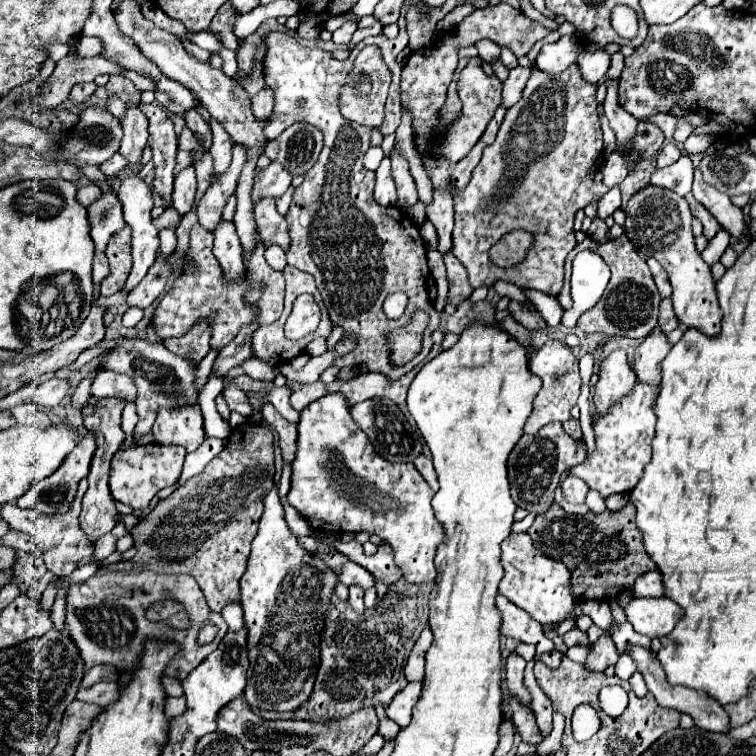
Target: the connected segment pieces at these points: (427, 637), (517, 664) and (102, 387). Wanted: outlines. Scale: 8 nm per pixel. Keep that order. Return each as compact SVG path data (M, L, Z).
M425 627L421 637L417 639L411 655L409 655L409 661L405 665L405 679L407 681L421 681L423 679L423 671L425 671L425 653L427 649L431 647L433 643L433 635L431 635L431 629Z
M511 653L505 663L507 689L523 707L531 707L531 695L523 685L523 669L525 669L525 659L519 657L517 653Z
M101 371L93 385L93 395L97 399L103 397L115 397L115 399L125 399L125 401L135 401L137 399L137 387L129 375L113 373L113 371Z

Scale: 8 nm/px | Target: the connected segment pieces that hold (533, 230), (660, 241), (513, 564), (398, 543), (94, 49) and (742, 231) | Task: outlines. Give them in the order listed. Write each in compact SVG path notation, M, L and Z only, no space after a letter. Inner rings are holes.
M577 63L569 65L569 67L567 67L563 73L559 73L559 75L547 75L547 73L539 71L539 69L533 69L533 73L531 73L531 77L529 77L529 81L527 81L527 85L525 85L525 89L523 89L523 97L521 97L513 107L507 109L507 115L505 115L505 119L503 119L503 123L501 123L501 129L499 129L499 133L497 133L497 139L495 139L489 147L485 147L479 165L473 169L473 177L471 177L469 185L467 185L463 191L459 191L459 193L453 193L453 191L451 191L453 201L455 201L455 203L453 203L453 205L455 205L455 229L453 229L453 249L451 249L451 251L453 251L453 255L461 261L461 265L467 269L467 273L469 273L469 283L471 283L473 289L483 287L483 285L485 285L485 287L491 287L491 285L497 283L497 281L507 281L507 283L513 283L513 285L521 287L523 291L525 291L525 289L537 289L537 291L543 291L543 293L553 295L553 297L561 291L561 287L563 287L563 261L565 261L567 253L573 249L573 219L575 219L575 213L577 213L579 209L583 209L585 205L599 201L599 199L605 195L605 191L607 191L605 185L595 185L595 181L593 181L595 173L597 173L597 171L601 169L601 165L603 165L603 133L601 133L601 125L599 125L599 113L597 113L597 99L595 99L595 93L597 93L597 85L595 85L595 83L589 83L589 81L585 81L585 79L581 77L581 71L579 71ZM515 229L521 229L521 231L531 233L531 235L533 235L533 245L527 249L527 255L525 255L525 259L523 259L521 265L517 265L517 267L513 267L513 269L501 269L501 267L497 267L497 265L491 261L489 249L491 249L493 243L499 241L505 233L515 231Z
M647 185L643 191L633 195L627 205L625 235L635 245L641 257L653 255L667 269L673 287L673 311L679 325L685 325L687 329L697 329L709 337L717 337L721 331L721 309L717 303L711 269L695 251L689 203L673 191Z
M527 533L509 535L501 545L501 563L505 567L505 577L499 585L499 593L507 597L517 607L525 609L539 623L561 623L567 613L575 605L575 597L571 595L571 573L561 561L553 561L541 555Z
M333 393L333 395L325 395L321 399L317 399L317 403L311 403L309 407L305 407L301 411L301 421L297 425L299 429L299 439L297 439L297 455L295 455L295 461L293 461L293 483L291 483L291 489L287 493L287 501L299 511L299 515L303 519L307 519L307 523L317 529L317 531L327 531L327 533L341 533L341 531L351 531L351 533L359 533L359 531L367 531L367 533L377 533L383 541L387 541L393 551L395 551L395 563L399 565L399 569L403 571L403 577L409 581L409 583L429 583L435 579L435 565L433 565L433 557L435 557L435 551L437 551L437 543L441 543L441 537L443 537L443 527L439 525L439 521L435 519L433 515L433 507L431 507L431 499L433 499L433 491L431 487L423 481L423 477L419 475L419 471L415 469L413 463L389 463L385 459L381 459L375 451L373 451L373 445L369 443L367 435L355 425L355 421L351 419L349 415L349 403L345 401L345 397L341 393Z
M83 35L79 39L79 45L75 49L75 55L79 55L79 57L95 57L101 51L103 51L103 45L101 45L101 41L97 37L85 37Z
M695 167L695 179L693 179L691 193L719 221L721 229L725 229L733 239L751 237L743 211L739 207L735 207L727 195L719 193L715 187L709 187L705 183L705 179L701 179L699 167Z

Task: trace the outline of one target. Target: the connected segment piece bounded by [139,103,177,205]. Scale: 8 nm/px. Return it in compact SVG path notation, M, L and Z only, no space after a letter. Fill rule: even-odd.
M139 103L139 105L149 121L149 147L153 149L153 163L155 163L153 189L163 195L167 205L171 205L177 135L173 131L171 119L161 107L153 103Z

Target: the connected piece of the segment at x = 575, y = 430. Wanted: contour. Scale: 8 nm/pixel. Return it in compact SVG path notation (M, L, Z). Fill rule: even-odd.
M567 419L567 421L563 423L563 429L565 429L573 439L577 439L577 443L583 441L583 433L581 433L581 427L579 427L579 421L577 421L577 419Z

